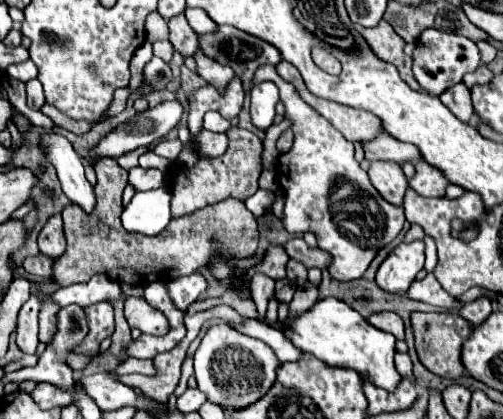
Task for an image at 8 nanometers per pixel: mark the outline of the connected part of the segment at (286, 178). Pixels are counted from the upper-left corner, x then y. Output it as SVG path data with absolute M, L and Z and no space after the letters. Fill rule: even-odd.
M260 66L251 80L251 86L263 81L277 84L281 102L285 104L285 118L291 120L295 134L289 152L279 156L279 184L285 190L283 226L291 235L313 232L319 248L333 256L329 272L337 280L361 278L375 254L387 246L403 228L403 206L389 204L369 182L367 172L353 156L353 144L347 142L337 130L317 114L299 92L285 82L275 66Z

